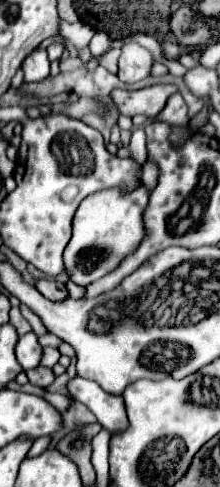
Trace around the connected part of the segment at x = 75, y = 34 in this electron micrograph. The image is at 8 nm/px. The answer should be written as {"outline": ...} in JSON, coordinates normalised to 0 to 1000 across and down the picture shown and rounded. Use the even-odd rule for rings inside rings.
{"outline":[[[277,43],[277,72],[332,88],[341,101],[386,101],[395,88],[414,84],[423,76],[423,55],[395,51],[395,47],[341,47],[341,51],[314,51],[295,43]]]}

